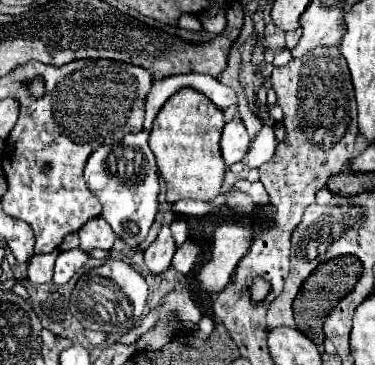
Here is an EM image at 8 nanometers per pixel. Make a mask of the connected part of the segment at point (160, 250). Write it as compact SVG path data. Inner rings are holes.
M164 225L156 237L156 241L144 251L144 263L150 269L150 273L164 273L170 263L172 263L172 255L176 253L176 245L172 239L172 233L168 229L168 225Z

